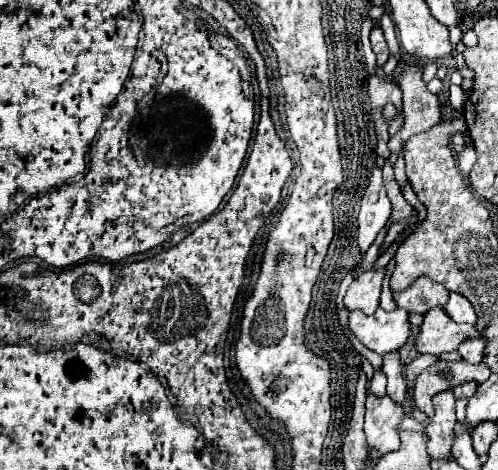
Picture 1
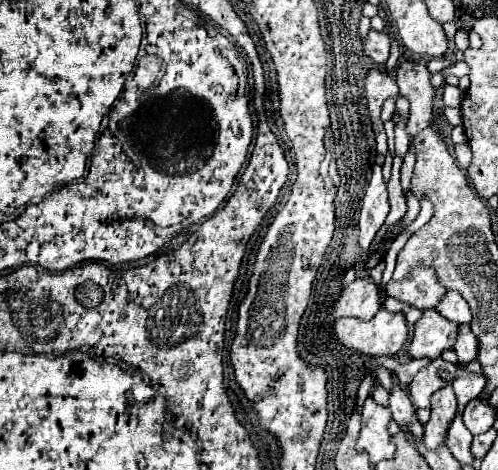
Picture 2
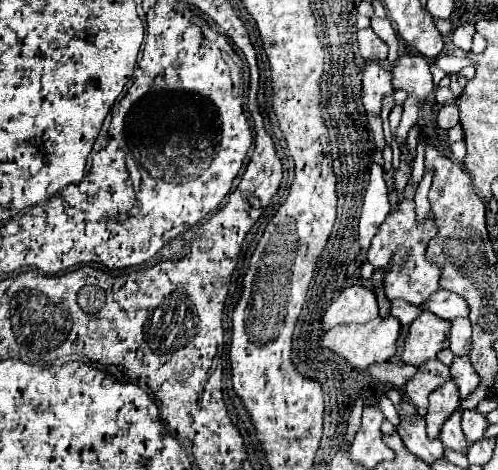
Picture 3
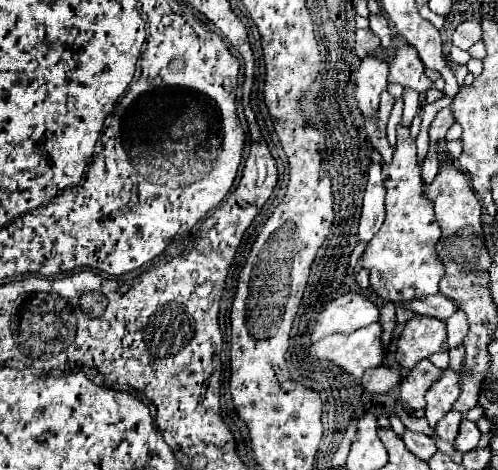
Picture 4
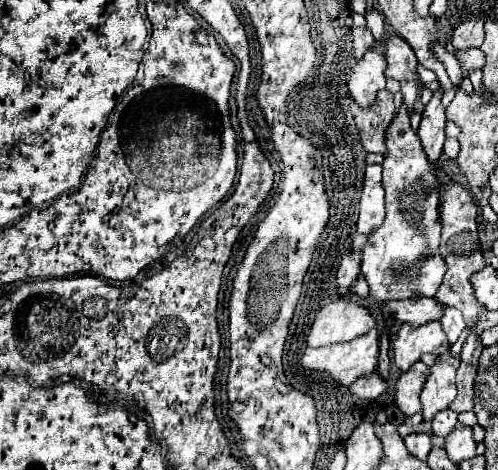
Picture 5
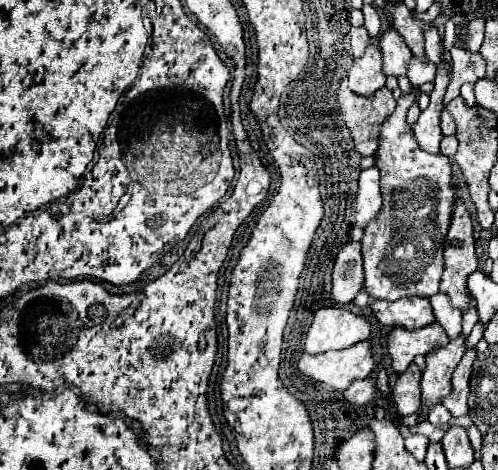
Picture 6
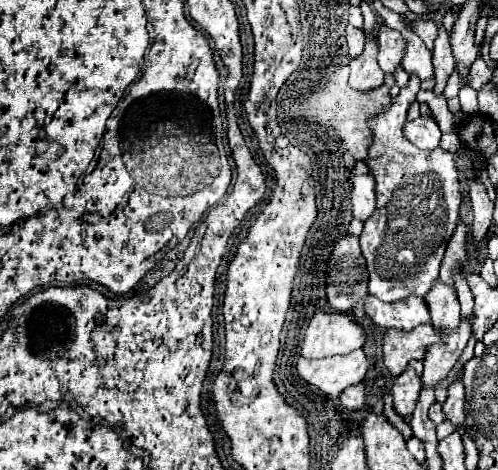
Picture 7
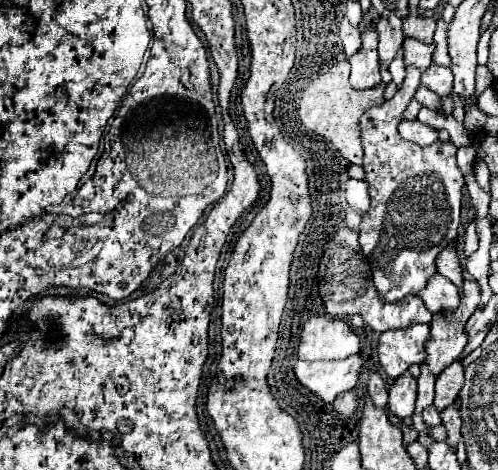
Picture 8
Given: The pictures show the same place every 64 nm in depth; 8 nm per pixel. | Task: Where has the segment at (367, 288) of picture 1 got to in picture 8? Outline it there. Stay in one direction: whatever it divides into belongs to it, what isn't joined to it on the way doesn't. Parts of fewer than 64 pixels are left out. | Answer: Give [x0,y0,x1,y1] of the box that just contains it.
[300,316,360,360]

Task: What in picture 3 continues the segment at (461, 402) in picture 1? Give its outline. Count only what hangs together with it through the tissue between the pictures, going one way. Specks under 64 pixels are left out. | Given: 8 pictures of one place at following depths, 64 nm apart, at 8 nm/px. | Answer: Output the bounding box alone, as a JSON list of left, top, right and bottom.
[450,358,480,398]

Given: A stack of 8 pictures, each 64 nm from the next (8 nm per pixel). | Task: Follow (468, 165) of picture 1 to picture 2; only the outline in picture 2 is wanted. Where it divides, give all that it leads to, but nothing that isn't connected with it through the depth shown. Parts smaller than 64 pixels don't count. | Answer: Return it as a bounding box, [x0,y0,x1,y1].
[454,142,472,170]

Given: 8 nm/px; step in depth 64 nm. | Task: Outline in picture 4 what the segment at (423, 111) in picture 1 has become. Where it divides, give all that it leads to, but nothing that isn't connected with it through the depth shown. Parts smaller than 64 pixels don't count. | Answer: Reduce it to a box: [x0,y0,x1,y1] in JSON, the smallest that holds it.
[388,44,434,94]

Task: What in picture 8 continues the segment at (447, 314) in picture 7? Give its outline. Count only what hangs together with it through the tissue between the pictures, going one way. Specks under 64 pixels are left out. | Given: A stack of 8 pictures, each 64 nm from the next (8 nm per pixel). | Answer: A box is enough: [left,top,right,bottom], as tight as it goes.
[420,274,460,314]

